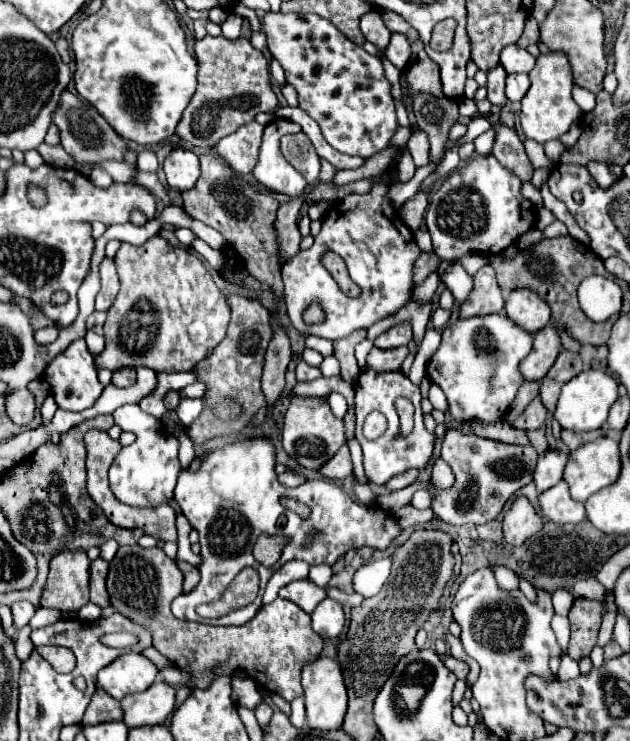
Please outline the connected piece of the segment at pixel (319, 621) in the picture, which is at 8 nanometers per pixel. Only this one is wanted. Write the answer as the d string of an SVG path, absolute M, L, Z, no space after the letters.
M326 597L312 613L312 629L322 637L322 639L336 639L340 637L344 629L344 611L342 607Z

